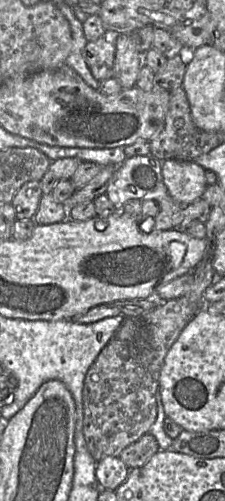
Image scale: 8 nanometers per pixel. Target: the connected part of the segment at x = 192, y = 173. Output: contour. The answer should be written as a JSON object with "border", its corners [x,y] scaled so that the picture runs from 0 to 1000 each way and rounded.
{"border":[[[724,319],[716,341],[747,387],[809,411],[902,391],[920,371],[911,337],[862,319]]]}

